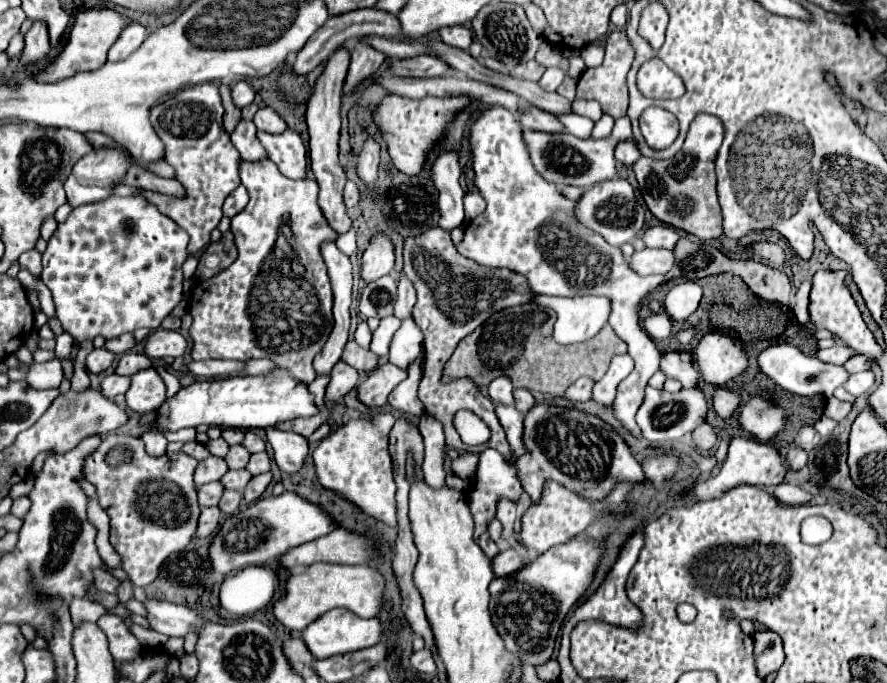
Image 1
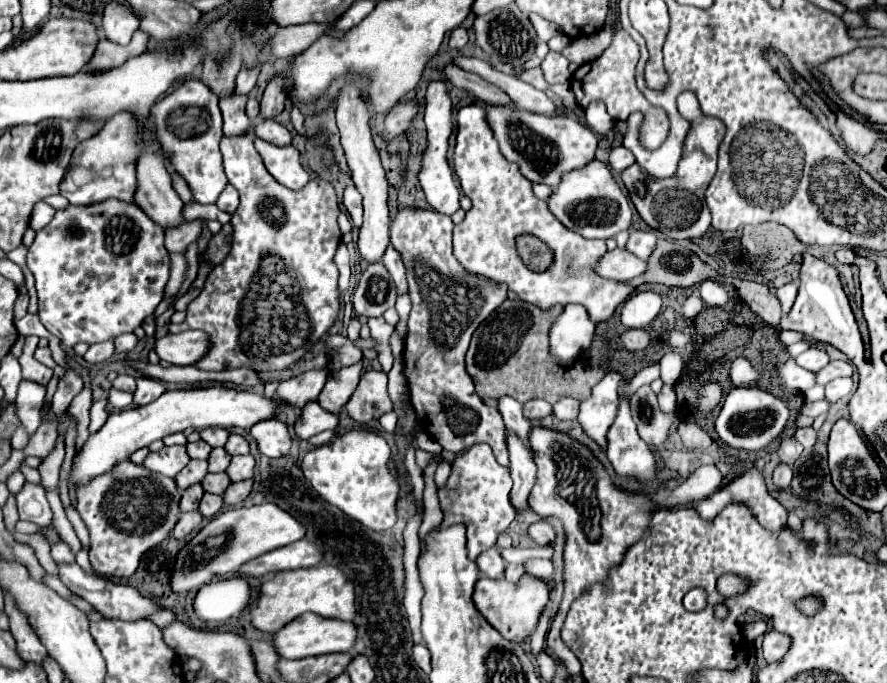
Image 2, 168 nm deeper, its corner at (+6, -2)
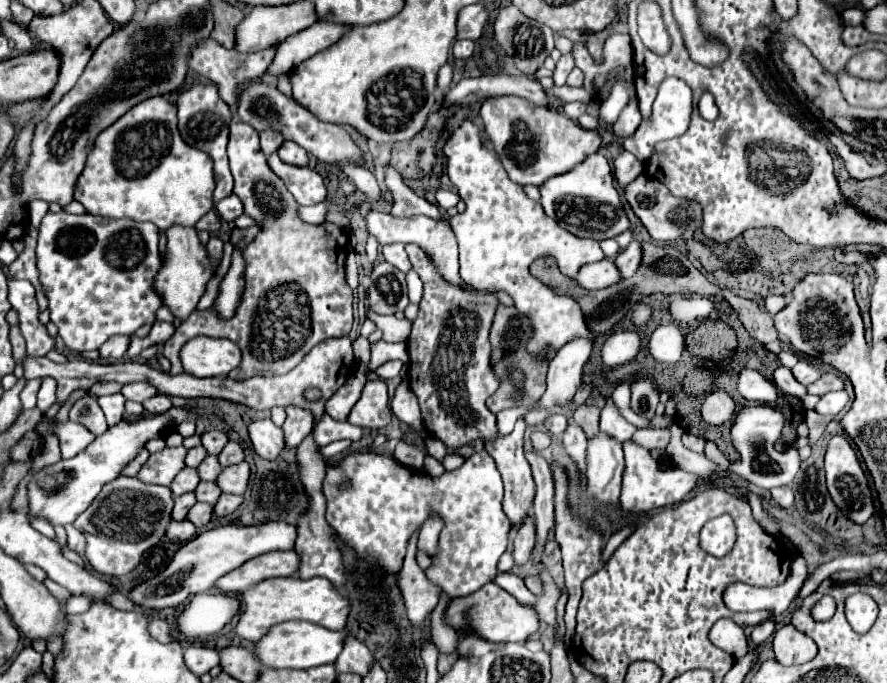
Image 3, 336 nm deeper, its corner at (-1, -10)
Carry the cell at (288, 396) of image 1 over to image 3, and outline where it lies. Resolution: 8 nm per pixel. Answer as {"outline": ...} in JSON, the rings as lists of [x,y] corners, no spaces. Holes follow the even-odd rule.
{"outline":[[[172,408],[166,414],[158,414],[158,416],[148,416],[148,418],[140,418],[140,420],[120,420],[116,426],[108,428],[102,436],[98,436],[86,450],[82,450],[80,454],[76,454],[74,458],[68,460],[60,460],[56,464],[44,466],[40,472],[34,474],[34,478],[28,484],[28,508],[30,508],[30,516],[32,518],[44,518],[48,520],[52,526],[66,526],[70,522],[74,522],[90,504],[92,500],[100,494],[102,486],[108,484],[110,480],[118,478],[120,470],[124,468],[124,464],[128,464],[142,448],[148,440],[162,436],[166,430],[174,428],[176,424],[190,420],[190,412],[184,408]],[[54,472],[66,472],[68,474],[68,482],[66,488],[62,492],[44,492],[38,488],[38,482]]]}

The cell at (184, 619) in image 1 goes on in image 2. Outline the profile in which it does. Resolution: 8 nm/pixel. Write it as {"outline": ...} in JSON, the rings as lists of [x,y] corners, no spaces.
{"outline":[[[59,564],[59,578],[61,582],[75,592],[77,596],[85,598],[89,604],[93,604],[105,618],[119,618],[119,620],[127,620],[127,622],[137,622],[137,620],[147,620],[151,614],[155,614],[157,610],[161,610],[151,598],[143,596],[141,592],[137,592],[133,586],[123,586],[123,584],[115,584],[115,582],[105,582],[101,578],[89,576],[85,574],[77,564]]]}

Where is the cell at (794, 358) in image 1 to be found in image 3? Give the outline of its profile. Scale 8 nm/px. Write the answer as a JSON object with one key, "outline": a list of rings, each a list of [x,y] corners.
{"outline":[[[778,366],[774,372],[772,372],[772,382],[784,392],[784,394],[790,394],[790,396],[796,396],[796,398],[802,398],[806,394],[806,386],[802,386],[800,382],[794,380],[792,372],[784,366]]]}

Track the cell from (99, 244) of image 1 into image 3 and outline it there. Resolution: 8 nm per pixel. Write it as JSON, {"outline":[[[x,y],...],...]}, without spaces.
{"outline":[[[64,210],[58,214],[46,212],[40,222],[36,248],[40,282],[50,298],[50,320],[58,326],[58,334],[70,350],[98,350],[114,334],[132,336],[142,324],[154,324],[156,310],[162,306],[162,298],[152,290],[154,274],[162,264],[158,236],[160,230],[150,222],[98,218],[92,214],[76,216]]]}

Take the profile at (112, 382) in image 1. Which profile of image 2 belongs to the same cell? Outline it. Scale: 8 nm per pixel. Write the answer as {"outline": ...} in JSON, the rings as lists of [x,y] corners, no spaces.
{"outline":[[[119,374],[113,380],[113,388],[117,390],[125,390],[125,392],[135,392],[135,378],[129,374]]]}

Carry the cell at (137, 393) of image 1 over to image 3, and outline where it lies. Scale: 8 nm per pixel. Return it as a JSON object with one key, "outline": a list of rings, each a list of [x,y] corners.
{"outline":[[[158,394],[158,396],[150,398],[150,400],[146,400],[146,402],[144,402],[144,408],[146,408],[146,412],[150,412],[152,416],[154,416],[154,414],[164,414],[164,412],[168,412],[168,410],[172,408],[172,400],[170,400],[170,396],[166,396],[166,394]]]}

